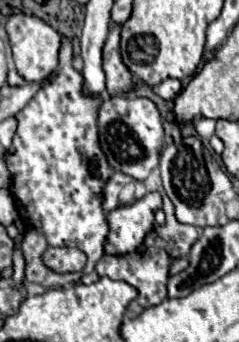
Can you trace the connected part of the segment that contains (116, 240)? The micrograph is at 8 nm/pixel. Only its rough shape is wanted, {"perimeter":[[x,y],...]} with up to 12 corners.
{"perimeter":[[162,193],[108,213],[106,253],[136,251],[154,227]]}

